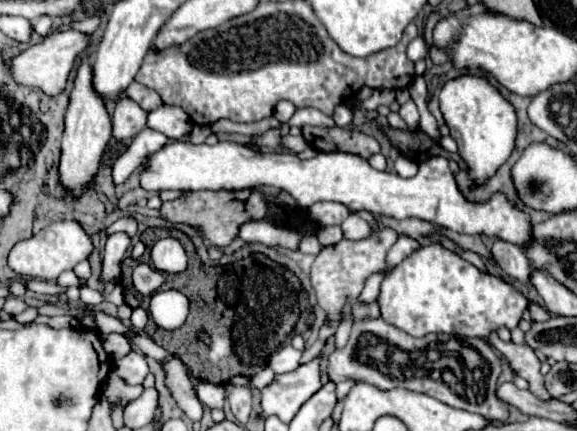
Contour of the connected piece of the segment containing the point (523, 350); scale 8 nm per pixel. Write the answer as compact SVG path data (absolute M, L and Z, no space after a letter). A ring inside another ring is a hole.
M495 332L489 334L489 342L493 348L497 348L499 352L503 352L509 360L509 366L513 370L513 374L525 378L529 382L529 390L541 398L541 400L549 400L551 396L545 392L545 380L539 372L541 362L537 360L535 352L529 346L523 344L513 344L513 342L503 342Z

